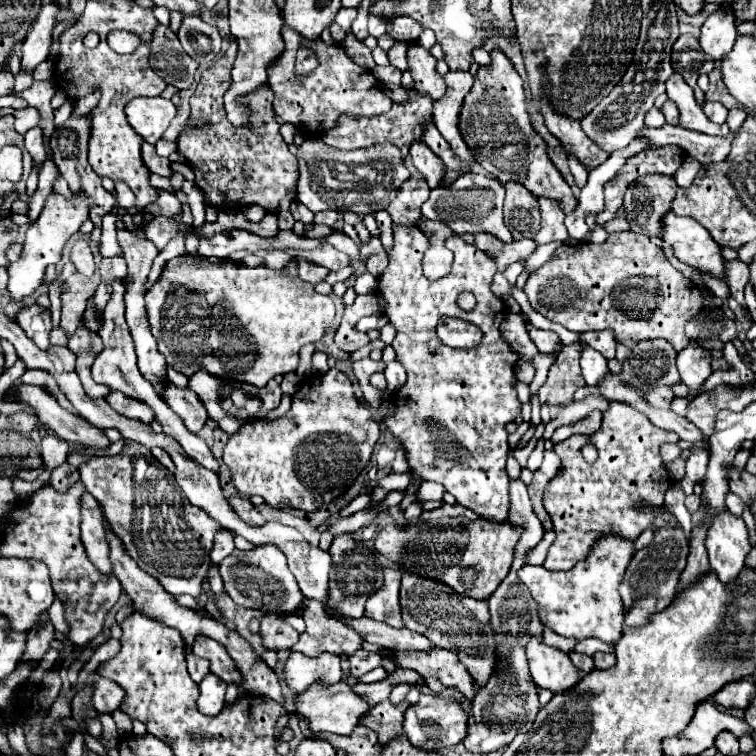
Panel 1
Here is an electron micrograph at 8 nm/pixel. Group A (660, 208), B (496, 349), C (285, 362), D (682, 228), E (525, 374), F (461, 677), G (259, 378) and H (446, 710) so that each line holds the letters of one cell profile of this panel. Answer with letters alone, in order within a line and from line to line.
A
B
C G
D
E
F
H

